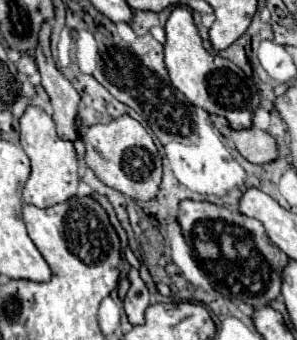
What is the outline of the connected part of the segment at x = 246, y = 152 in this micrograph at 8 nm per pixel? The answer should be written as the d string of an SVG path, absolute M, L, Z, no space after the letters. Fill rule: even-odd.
M214 115L212 123L226 139L230 139L234 143L234 147L240 151L240 155L244 159L248 159L250 163L270 163L278 157L276 139L272 135L268 135L266 131L262 131L258 127L236 131L220 115Z

